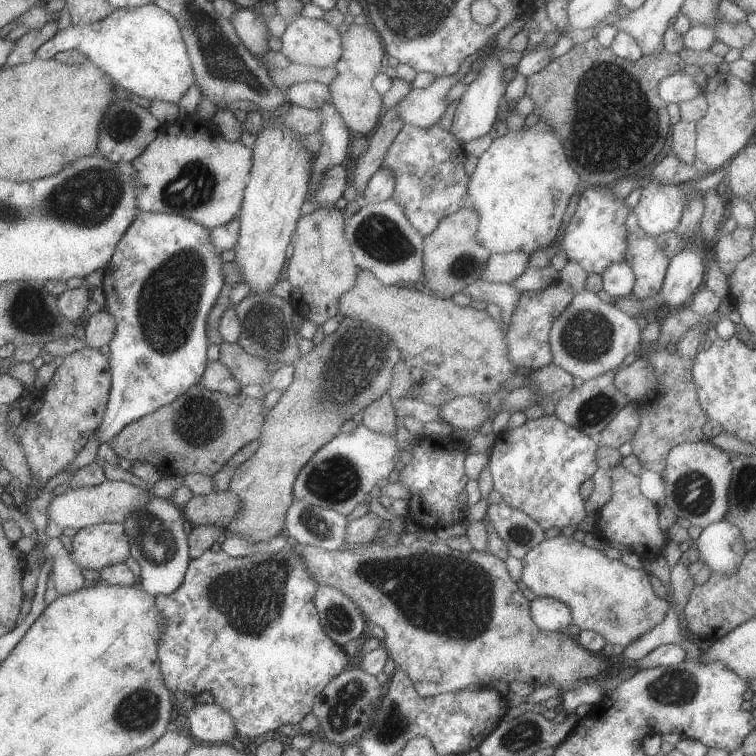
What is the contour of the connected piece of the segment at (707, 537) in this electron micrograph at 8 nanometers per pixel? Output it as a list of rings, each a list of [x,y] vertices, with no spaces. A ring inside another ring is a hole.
[[[725,519],[702,528],[695,543],[698,560],[711,572],[719,572],[725,576],[737,570],[747,552],[739,529]]]

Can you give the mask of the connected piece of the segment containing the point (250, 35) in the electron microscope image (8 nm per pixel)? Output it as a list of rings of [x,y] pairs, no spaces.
[[[257,8],[235,10],[230,23],[251,56],[262,57],[269,52],[267,42],[271,34]]]

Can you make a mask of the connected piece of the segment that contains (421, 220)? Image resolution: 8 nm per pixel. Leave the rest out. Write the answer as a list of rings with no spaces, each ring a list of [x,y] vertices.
[[[404,124],[381,160],[381,168],[389,170],[395,180],[390,200],[402,208],[409,224],[422,237],[427,236],[441,218],[469,204],[469,178],[463,170],[466,154],[461,145],[451,132],[439,125],[417,128]]]

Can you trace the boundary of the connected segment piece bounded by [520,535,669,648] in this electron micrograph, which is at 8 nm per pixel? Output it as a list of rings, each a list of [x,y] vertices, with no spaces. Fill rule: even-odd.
[[[571,537],[544,539],[520,560],[521,581],[535,597],[559,600],[569,608],[573,625],[599,634],[605,643],[625,648],[666,618],[669,604],[655,596],[647,568],[628,568]]]

